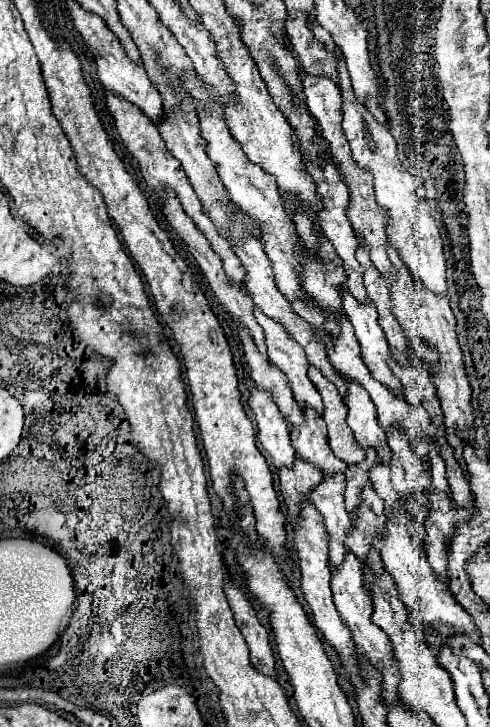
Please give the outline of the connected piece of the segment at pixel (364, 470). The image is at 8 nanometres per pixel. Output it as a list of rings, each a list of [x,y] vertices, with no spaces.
[[[366,449],[366,459],[358,465],[348,465],[346,469],[346,509],[352,515],[352,509],[356,507],[356,501],[360,501],[360,485],[364,485],[364,481],[368,481],[368,469],[376,465],[376,451],[374,449]]]

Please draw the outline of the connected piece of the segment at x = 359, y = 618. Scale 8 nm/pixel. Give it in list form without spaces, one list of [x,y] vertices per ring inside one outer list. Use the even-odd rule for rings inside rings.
[[[348,551],[344,555],[342,565],[332,567],[332,593],[334,593],[334,603],[336,609],[340,611],[340,617],[344,619],[344,623],[350,627],[352,631],[352,639],[356,643],[356,647],[364,653],[364,657],[372,663],[372,667],[382,675],[382,697],[384,699],[392,699],[398,697],[398,685],[396,685],[396,673],[392,673],[392,657],[388,657],[388,637],[384,635],[384,631],[376,629],[376,625],[372,625],[370,615],[372,615],[372,599],[368,597],[368,591],[364,589],[364,577],[362,577],[362,565],[360,559]]]

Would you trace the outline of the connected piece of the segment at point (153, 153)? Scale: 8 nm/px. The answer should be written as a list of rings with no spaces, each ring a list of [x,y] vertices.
[[[106,91],[106,107],[108,107],[110,115],[114,117],[114,125],[116,125],[118,133],[120,133],[120,137],[122,137],[122,141],[124,141],[124,147],[126,147],[128,153],[138,161],[138,167],[140,167],[140,173],[142,173],[144,181],[146,181],[156,193],[160,193],[160,189],[162,189],[164,185],[168,185],[170,189],[176,191],[176,195],[178,195],[178,199],[180,199],[184,211],[186,211],[186,213],[192,217],[192,221],[204,231],[204,235],[206,235],[206,239],[210,241],[212,249],[222,257],[222,261],[224,261],[224,271],[228,273],[228,277],[232,279],[232,283],[240,285],[240,263],[236,261],[236,257],[232,257],[232,249],[228,249],[228,243],[220,237],[220,233],[216,231],[214,223],[212,223],[210,217],[204,213],[202,203],[198,201],[194,189],[190,187],[188,179],[184,177],[184,171],[180,169],[180,161],[176,161],[176,157],[172,157],[172,153],[168,153],[166,145],[164,145],[164,139],[160,137],[160,133],[156,133],[156,125],[150,121],[150,117],[144,117],[144,113],[142,113],[138,107],[134,107],[132,103],[124,101],[122,97],[118,97],[118,95],[110,93],[110,91]]]

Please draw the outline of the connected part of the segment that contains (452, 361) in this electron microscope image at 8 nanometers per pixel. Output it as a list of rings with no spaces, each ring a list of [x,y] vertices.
[[[388,243],[386,253],[388,253],[388,259],[392,261],[392,267],[396,269],[396,281],[390,283],[394,317],[406,329],[410,339],[412,337],[422,339],[426,345],[430,345],[438,351],[438,369],[436,369],[436,375],[434,375],[434,385],[436,385],[436,393],[438,393],[442,413],[444,413],[448,443],[454,447],[454,453],[456,453],[456,459],[458,459],[460,467],[464,467],[464,459],[460,457],[460,449],[464,447],[464,439],[470,439],[472,433],[474,433],[474,411],[470,407],[472,389],[468,385],[468,375],[466,375],[466,369],[464,369],[462,351],[460,351],[460,345],[458,345],[458,339],[456,339],[456,319],[454,319],[452,309],[448,305],[448,297],[446,295],[436,295],[436,293],[424,289],[424,285],[408,273],[408,267],[404,265],[404,261],[400,261],[400,255],[398,255],[394,245]]]

